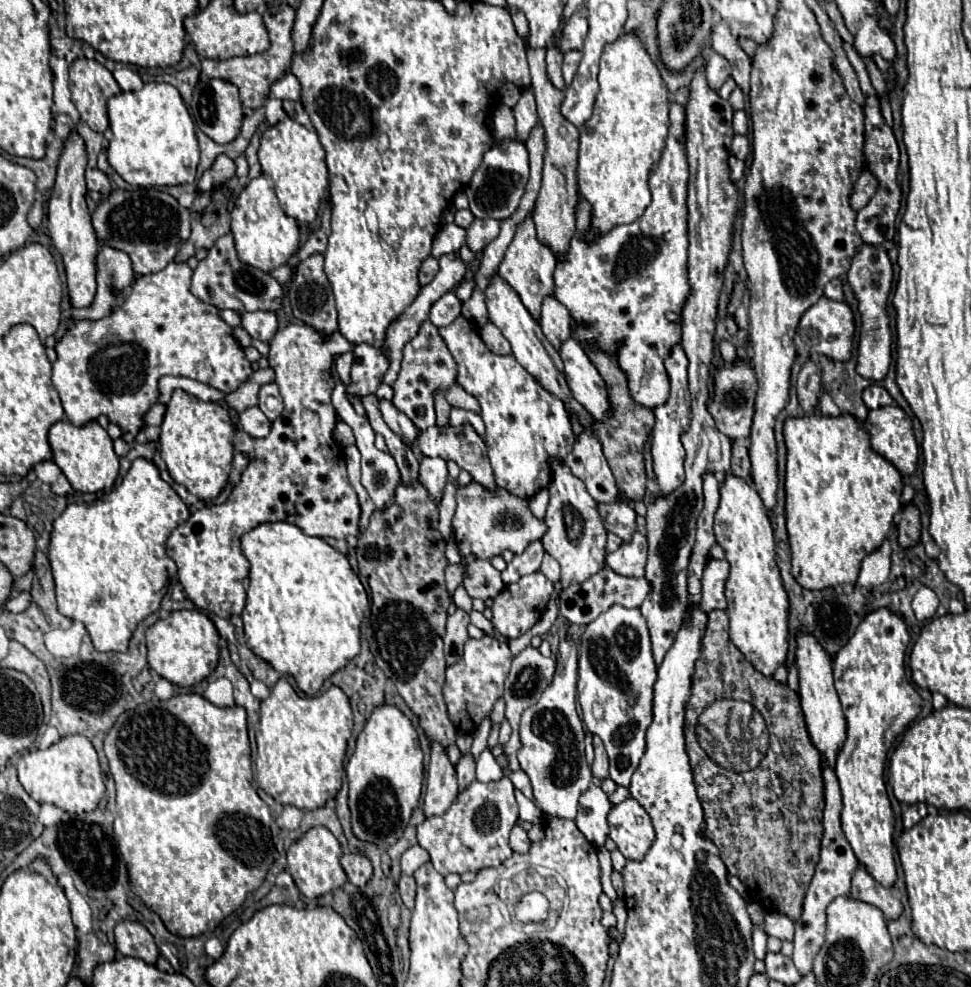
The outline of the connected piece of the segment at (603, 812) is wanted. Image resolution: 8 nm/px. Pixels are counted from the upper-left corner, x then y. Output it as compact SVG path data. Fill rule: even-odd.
M591 785L581 795L579 807L575 818L578 829L595 847L603 847L603 843L605 843L605 839L609 835L607 813L613 807L609 797L605 795L605 791L601 787Z

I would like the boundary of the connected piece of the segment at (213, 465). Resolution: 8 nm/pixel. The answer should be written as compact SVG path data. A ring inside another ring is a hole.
M177 389L167 403L167 413L161 425L161 457L177 483L185 485L187 491L199 499L213 501L229 481L233 463L233 437L235 427L231 423L227 407L211 401L201 401L199 397Z

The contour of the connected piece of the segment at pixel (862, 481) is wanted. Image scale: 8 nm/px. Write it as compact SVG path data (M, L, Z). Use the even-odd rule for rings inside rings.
M805 415L787 419L783 435L787 445L785 523L791 545L791 573L809 591L855 585L861 561L883 545L895 515L901 511L901 473L887 459L873 453L867 431L853 415Z

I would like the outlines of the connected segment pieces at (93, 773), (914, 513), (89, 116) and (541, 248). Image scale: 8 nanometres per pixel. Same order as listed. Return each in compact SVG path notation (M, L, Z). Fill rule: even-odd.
M69 735L47 749L35 749L19 757L17 775L23 789L37 803L51 803L67 813L93 811L105 797L103 773L99 767L97 753L87 737Z
M907 505L901 511L901 519L897 523L897 543L903 549L911 549L921 539L921 521L919 521L919 509L915 505Z
M75 59L69 67L69 83L71 101L81 121L103 133L109 127L107 99L121 93L111 71L95 59Z
M529 213L525 217L525 221L521 221L521 225L517 225L517 233L505 251L505 257L499 263L497 273L517 291L517 295L521 297L527 311L535 319L539 319L543 297L553 295L553 271L555 271L555 255L547 245L537 241L537 231L533 225L533 213Z

